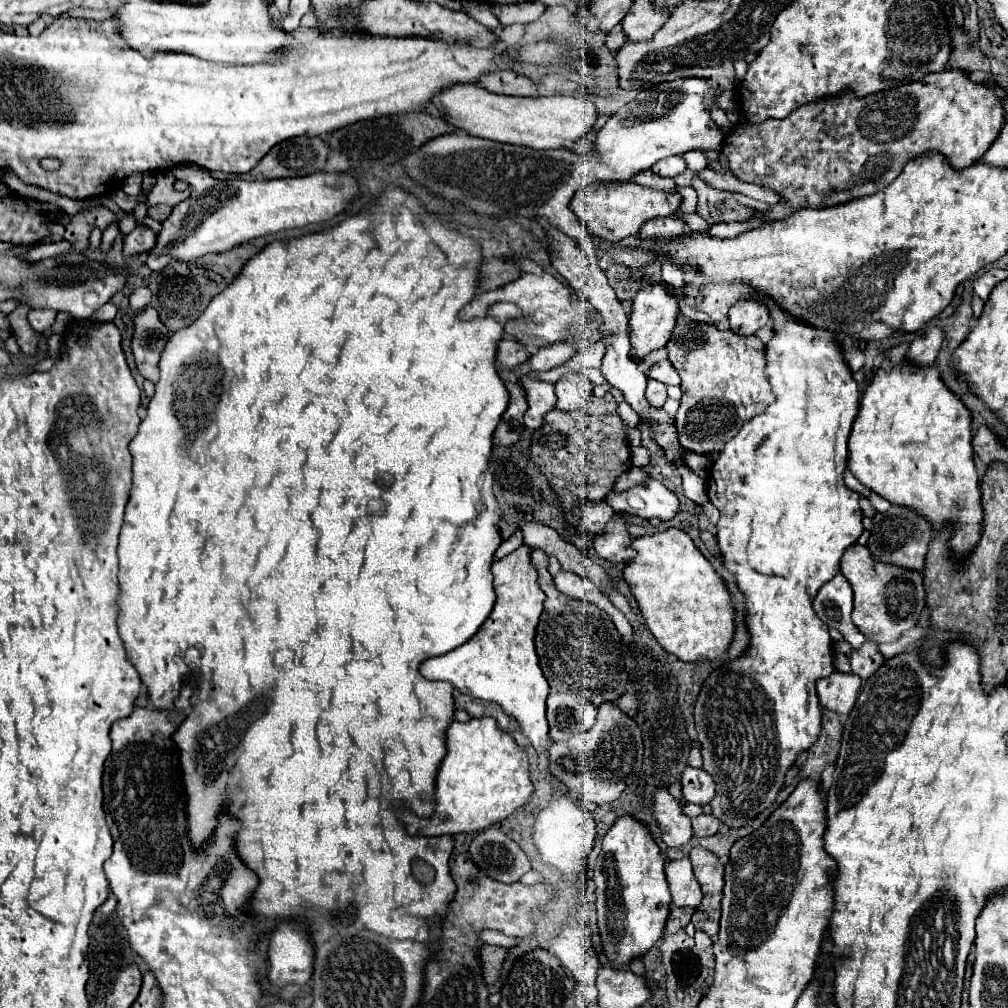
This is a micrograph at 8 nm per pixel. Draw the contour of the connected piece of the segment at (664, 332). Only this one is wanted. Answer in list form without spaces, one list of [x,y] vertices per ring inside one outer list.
[[[647,285],[633,297],[631,313],[629,313],[629,339],[631,339],[629,357],[633,361],[639,361],[645,355],[649,355],[651,351],[665,347],[665,343],[671,339],[677,311],[679,311],[677,299],[675,299],[675,295],[671,295],[669,287],[665,287],[665,285]]]

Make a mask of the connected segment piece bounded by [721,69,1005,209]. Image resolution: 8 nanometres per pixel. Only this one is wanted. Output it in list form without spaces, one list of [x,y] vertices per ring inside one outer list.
[[[951,69],[925,75],[921,81],[895,87],[883,95],[873,93],[865,99],[857,99],[851,93],[843,93],[839,99],[807,103],[781,121],[767,119],[757,127],[737,125],[725,137],[721,155],[737,179],[773,189],[781,197],[781,203],[791,209],[835,207],[885,189],[907,161],[927,151],[945,155],[957,171],[975,165],[997,139],[1005,123],[1003,103],[995,91],[993,87],[973,83],[967,73]]]

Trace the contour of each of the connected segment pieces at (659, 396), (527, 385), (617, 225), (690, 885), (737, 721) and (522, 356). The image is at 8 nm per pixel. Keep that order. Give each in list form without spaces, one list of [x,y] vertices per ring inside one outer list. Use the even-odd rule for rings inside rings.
[[[649,379],[647,383],[647,389],[645,389],[645,399],[653,405],[653,407],[663,407],[665,399],[667,399],[667,391],[665,391],[665,385],[655,381],[655,379]]]
[[[533,373],[521,375],[521,387],[525,391],[525,399],[529,405],[529,409],[523,415],[523,421],[529,429],[539,429],[543,425],[543,415],[555,407],[557,397],[553,391],[553,383],[535,379],[531,375]]]
[[[623,183],[623,185],[613,185],[613,187],[605,187],[605,185],[585,187],[585,189],[577,191],[569,203],[569,207],[583,221],[585,229],[591,235],[595,235],[603,241],[611,241],[611,243],[619,243],[631,235],[637,235],[639,227],[645,221],[649,221],[653,217],[667,217],[667,215],[675,213],[679,205],[681,205],[681,197],[677,193],[669,195],[665,191],[647,189],[637,183]]]
[[[689,857],[673,859],[665,865],[665,875],[669,881],[669,889],[675,905],[697,907],[701,903],[701,887],[693,875]]]
[[[789,319],[783,327],[779,327],[775,331],[773,339],[767,345],[765,375],[769,375],[775,403],[769,405],[769,411],[765,411],[765,415],[757,415],[757,419],[751,419],[739,431],[739,435],[725,445],[725,449],[719,453],[719,461],[713,463],[713,471],[709,477],[709,489],[707,489],[709,501],[721,513],[721,519],[717,523],[717,545],[721,551],[721,559],[723,559],[723,565],[735,575],[735,583],[745,597],[745,609],[747,609],[745,623],[747,623],[747,631],[751,635],[751,641],[749,641],[745,653],[729,663],[723,663],[719,669],[715,669],[705,679],[705,683],[697,695],[697,701],[695,701],[695,729],[699,733],[697,739],[701,743],[703,771],[707,771],[713,777],[715,787],[717,787],[717,793],[709,805],[711,805],[711,813],[727,829],[745,827],[751,819],[755,819],[759,813],[763,813],[777,799],[777,793],[781,791],[781,787],[785,783],[787,771],[791,769],[791,765],[795,763],[799,753],[809,751],[813,747],[813,743],[817,741],[817,737],[821,733],[821,705],[819,705],[819,699],[815,693],[815,681],[831,675],[835,671],[835,667],[833,667],[831,635],[829,635],[825,623],[821,623],[821,619],[817,619],[811,601],[813,601],[813,595],[817,595],[817,587],[821,587],[821,583],[827,583],[827,579],[831,579],[833,575],[839,573],[841,555],[863,533],[863,523],[861,523],[863,515],[859,511],[859,495],[855,491],[849,491],[843,483],[843,471],[847,469],[847,441],[849,441],[851,425],[859,411],[859,387],[851,377],[851,371],[843,359],[843,351],[839,347],[839,343],[835,341],[835,335],[829,335],[829,331],[817,331],[815,327],[805,327],[805,323],[793,323],[793,319]]]
[[[503,337],[499,343],[497,343],[497,361],[509,369],[517,367],[517,365],[523,365],[527,361],[527,353],[523,349],[521,343],[517,343],[515,339],[509,339],[509,337]]]

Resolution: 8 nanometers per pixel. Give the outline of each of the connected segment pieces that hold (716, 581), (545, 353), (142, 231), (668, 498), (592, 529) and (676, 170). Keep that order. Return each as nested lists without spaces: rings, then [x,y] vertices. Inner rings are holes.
[[[665,529],[659,533],[637,537],[631,541],[629,547],[633,547],[637,555],[627,561],[623,569],[623,579],[627,581],[641,609],[641,615],[657,643],[681,661],[713,661],[721,657],[727,651],[735,631],[729,593],[725,589],[725,583],[717,577],[713,565],[693,545],[691,537],[681,529]]]
[[[559,341],[559,343],[553,343],[549,347],[539,349],[529,359],[529,367],[533,371],[549,371],[549,369],[565,365],[575,353],[577,353],[577,347],[571,341]]]
[[[147,225],[135,227],[129,235],[123,237],[123,257],[135,257],[141,253],[147,253],[153,247],[153,241],[157,239],[155,231]]]
[[[647,477],[641,485],[633,485],[623,493],[611,491],[605,501],[609,501],[615,511],[633,513],[643,519],[659,517],[661,521],[669,521],[679,511],[679,499],[653,477]]]
[[[587,501],[581,509],[581,523],[577,527],[577,531],[581,535],[593,533],[593,535],[601,535],[603,525],[613,517],[613,509],[605,503],[605,501]]]
[[[673,157],[673,159],[661,159],[661,163],[655,163],[651,167],[651,171],[659,177],[677,177],[687,169],[685,161],[681,157]]]

